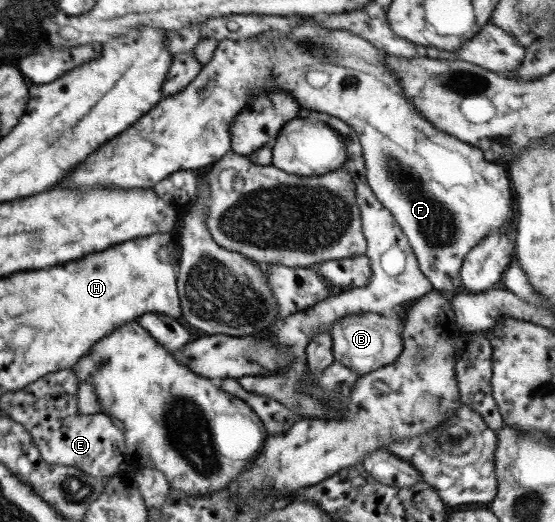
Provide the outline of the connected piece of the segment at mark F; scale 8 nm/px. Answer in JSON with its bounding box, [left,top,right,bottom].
[57,23,515,296]

